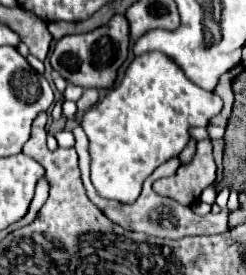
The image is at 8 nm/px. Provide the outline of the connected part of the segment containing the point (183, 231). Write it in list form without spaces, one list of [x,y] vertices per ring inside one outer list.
[[[78,124],[72,133],[75,137],[75,149],[79,156],[79,168],[81,171],[81,179],[86,189],[87,195],[90,200],[112,220],[116,222],[118,226],[126,228],[126,230],[134,230],[134,232],[144,232],[144,234],[150,234],[150,236],[160,236],[160,238],[184,238],[184,236],[208,236],[208,234],[220,234],[222,232],[222,224],[218,226],[216,222],[210,222],[210,218],[204,218],[204,216],[198,216],[190,210],[190,206],[182,206],[178,202],[174,202],[172,198],[166,198],[166,196],[159,196],[152,189],[152,183],[154,179],[162,178],[166,176],[166,172],[175,172],[180,164],[188,164],[192,162],[194,154],[196,154],[196,140],[190,138],[188,146],[180,152],[180,156],[171,158],[164,164],[160,165],[143,183],[142,191],[138,200],[134,204],[120,204],[120,202],[112,202],[106,198],[102,198],[95,190],[90,179],[90,156],[88,154],[88,138],[84,133],[84,130]]]

